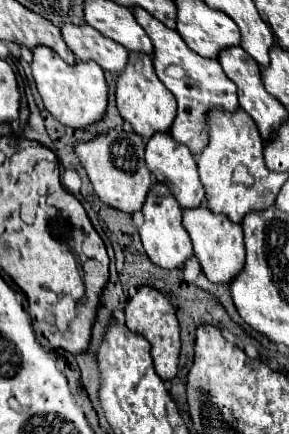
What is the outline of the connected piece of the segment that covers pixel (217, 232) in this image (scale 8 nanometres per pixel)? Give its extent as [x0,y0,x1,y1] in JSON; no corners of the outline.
[182,203,244,283]

